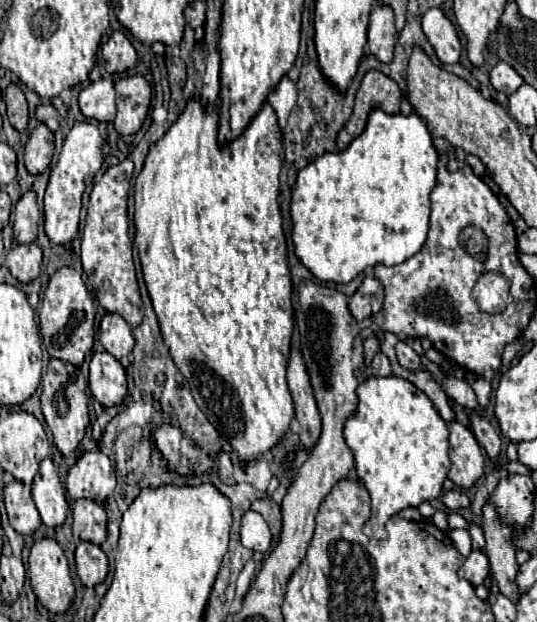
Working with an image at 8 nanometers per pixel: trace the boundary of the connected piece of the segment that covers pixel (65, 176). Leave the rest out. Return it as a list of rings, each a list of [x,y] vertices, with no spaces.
[[[75,123],[69,131],[65,145],[61,149],[57,165],[51,169],[47,193],[45,193],[45,233],[51,243],[69,243],[77,235],[79,227],[79,211],[81,211],[81,195],[89,181],[93,181],[95,173],[103,165],[103,139],[99,135],[97,125],[93,123]]]

